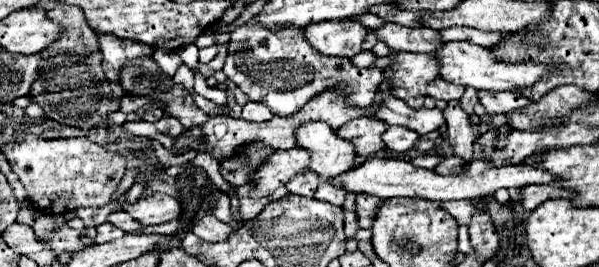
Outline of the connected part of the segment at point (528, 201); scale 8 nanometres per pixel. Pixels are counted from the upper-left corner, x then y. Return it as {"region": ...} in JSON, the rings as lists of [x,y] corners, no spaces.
{"region":[[[526,185],[524,189],[520,189],[520,201],[526,211],[536,209],[546,199],[560,199],[560,197],[572,199],[572,193],[562,189],[560,185]]]}

